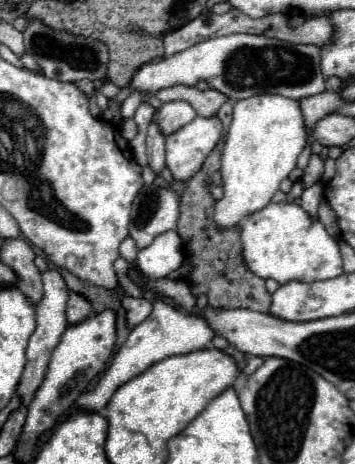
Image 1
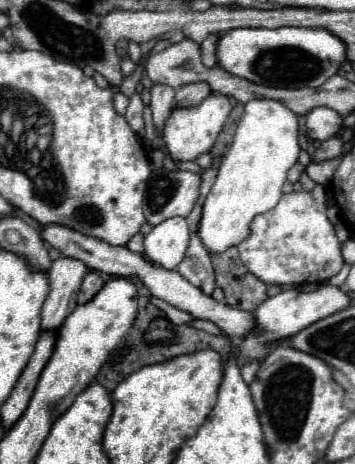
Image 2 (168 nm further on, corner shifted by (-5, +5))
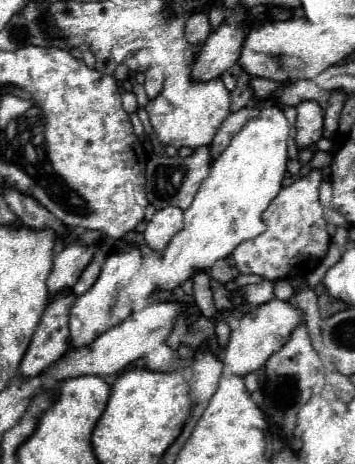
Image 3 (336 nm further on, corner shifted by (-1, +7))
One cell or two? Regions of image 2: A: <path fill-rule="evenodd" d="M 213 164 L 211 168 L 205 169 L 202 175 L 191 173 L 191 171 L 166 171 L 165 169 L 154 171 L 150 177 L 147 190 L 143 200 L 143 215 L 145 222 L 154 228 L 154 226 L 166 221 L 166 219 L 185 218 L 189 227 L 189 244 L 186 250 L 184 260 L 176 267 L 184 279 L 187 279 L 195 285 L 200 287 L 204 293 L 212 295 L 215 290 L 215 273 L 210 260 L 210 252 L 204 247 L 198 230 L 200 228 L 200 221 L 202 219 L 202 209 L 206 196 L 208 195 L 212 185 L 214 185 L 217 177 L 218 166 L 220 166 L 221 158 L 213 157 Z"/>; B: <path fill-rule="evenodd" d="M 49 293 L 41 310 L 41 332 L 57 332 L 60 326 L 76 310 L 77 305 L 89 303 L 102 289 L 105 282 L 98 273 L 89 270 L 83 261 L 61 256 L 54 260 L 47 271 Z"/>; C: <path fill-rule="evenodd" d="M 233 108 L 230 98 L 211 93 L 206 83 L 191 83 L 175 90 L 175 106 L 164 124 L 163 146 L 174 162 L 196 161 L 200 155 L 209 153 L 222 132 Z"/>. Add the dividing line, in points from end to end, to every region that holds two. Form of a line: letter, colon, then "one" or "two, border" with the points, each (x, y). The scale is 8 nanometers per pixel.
A: two, border (201, 175), (197, 198), (191, 211), (184, 217)
B: two, border (89, 270), (82, 278), (76, 295), (76, 302), (78, 304)
C: two, border (211, 94), (208, 94), (193, 106), (174, 106)

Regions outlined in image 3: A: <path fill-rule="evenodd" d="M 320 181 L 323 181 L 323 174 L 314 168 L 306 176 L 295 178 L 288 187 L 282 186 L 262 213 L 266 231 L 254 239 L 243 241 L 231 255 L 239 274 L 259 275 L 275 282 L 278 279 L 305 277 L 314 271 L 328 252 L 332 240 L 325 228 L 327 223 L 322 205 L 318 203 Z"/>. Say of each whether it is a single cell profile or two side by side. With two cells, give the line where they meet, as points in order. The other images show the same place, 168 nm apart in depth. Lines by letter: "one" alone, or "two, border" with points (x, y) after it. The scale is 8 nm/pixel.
A: one

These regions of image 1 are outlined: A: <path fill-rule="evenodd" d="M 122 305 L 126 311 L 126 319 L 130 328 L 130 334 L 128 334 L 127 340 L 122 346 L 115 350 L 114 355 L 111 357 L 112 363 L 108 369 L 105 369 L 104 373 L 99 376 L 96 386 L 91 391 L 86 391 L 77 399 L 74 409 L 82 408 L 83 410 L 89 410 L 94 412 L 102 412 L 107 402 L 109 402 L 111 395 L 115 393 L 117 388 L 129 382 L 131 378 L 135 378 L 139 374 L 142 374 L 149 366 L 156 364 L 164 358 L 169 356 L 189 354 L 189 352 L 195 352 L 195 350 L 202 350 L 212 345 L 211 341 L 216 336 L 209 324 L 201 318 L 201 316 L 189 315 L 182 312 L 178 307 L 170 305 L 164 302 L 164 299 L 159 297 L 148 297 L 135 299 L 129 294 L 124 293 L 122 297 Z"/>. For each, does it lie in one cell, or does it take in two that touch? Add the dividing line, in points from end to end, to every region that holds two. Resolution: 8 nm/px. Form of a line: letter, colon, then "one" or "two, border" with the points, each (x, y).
A: two, border (150, 299), (151, 311), (144, 319), (130, 329)

